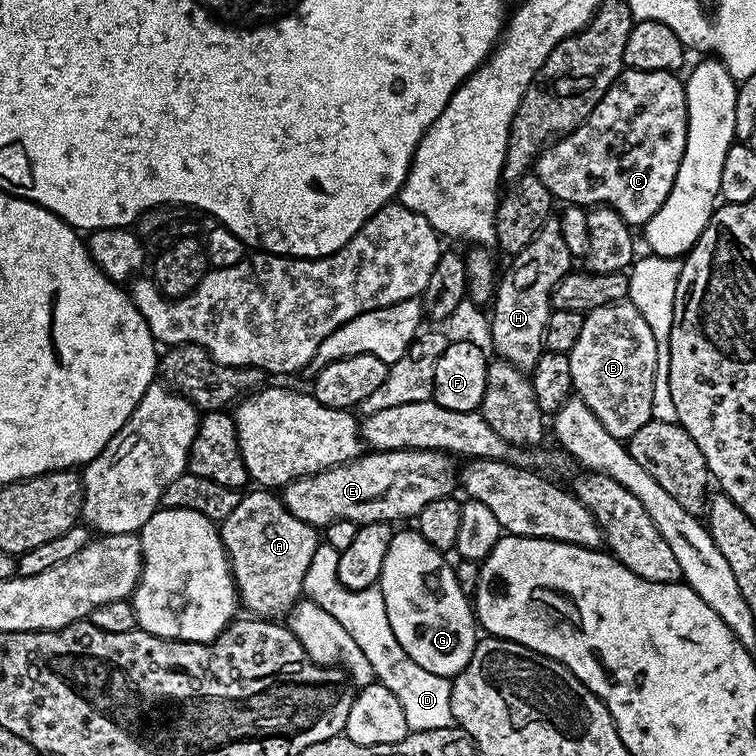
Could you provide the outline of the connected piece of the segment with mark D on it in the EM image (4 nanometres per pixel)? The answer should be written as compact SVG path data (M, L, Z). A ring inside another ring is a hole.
M323 542L317 543L314 550L314 558L310 558L310 570L306 570L306 578L304 579L303 595L309 600L313 600L318 606L322 606L322 610L326 610L326 614L330 614L340 625L346 630L346 634L350 634L350 638L354 638L354 642L358 642L358 647L362 649L362 654L366 654L370 666L374 666L374 674L379 683L386 686L386 690L390 690L390 694L394 694L394 698L398 698L398 702L402 702L402 714L406 714L406 726L413 732L425 732L426 730L438 730L439 728L453 727L452 707L450 706L450 694L452 693L452 681L449 677L439 676L438 674L430 674L430 670L422 670L422 666L418 666L418 662L414 662L414 658L410 658L410 654L406 654L406 650L402 650L402 646L398 646L398 638L394 638L394 630L390 630L390 618L386 618L386 602L382 598L379 587L363 588L362 590L350 590L346 586L342 586L342 582L338 582L338 558L341 552L334 550L334 546Z

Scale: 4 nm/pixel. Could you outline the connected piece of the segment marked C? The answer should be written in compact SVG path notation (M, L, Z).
M633 68L620 76L606 90L606 94L594 106L591 114L577 128L553 140L534 161L534 175L550 190L561 205L585 210L597 206L614 209L629 226L642 226L666 202L674 178L678 178L678 166L682 166L682 154L686 150L688 107L684 80L677 73L662 70L638 70Z

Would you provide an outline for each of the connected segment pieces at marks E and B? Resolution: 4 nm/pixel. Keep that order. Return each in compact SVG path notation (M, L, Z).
M403 448L389 452L368 450L344 464L291 480L282 489L282 499L294 518L302 518L302 522L317 530L339 520L349 520L357 526L397 522L407 516L408 519L415 518L422 506L455 493L458 472L452 469L452 463L454 460L449 453L434 448Z
M621 302L611 304L610 306L602 306L598 310L587 313L582 322L582 335L579 336L578 342L574 342L574 350L567 352L568 361L570 362L570 378L572 379L573 393L582 401L586 402L586 406L590 406L590 410L598 418L598 422L602 422L602 426L606 426L606 430L610 430L610 434L615 436L617 440L624 442L628 437L634 434L634 430L639 430L641 426L646 426L646 422L653 419L652 403L654 402L654 378L656 377L656 363L658 362L658 346L654 342L654 333L651 332L650 326L646 322L646 318L642 318L642 314L638 314L638 310L630 302Z

